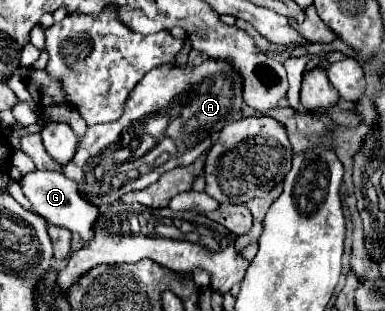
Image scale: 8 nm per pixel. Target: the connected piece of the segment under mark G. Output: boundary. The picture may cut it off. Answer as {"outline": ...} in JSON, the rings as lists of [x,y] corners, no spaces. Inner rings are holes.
{"outline":[[[34,170],[34,172],[28,172],[26,176],[20,178],[20,186],[22,186],[24,196],[34,206],[34,212],[44,216],[50,224],[68,228],[70,232],[78,232],[82,240],[90,240],[92,238],[92,226],[94,226],[94,222],[98,218],[98,208],[88,204],[78,194],[78,184],[74,180],[66,178],[58,170],[56,172],[54,170]]]}

